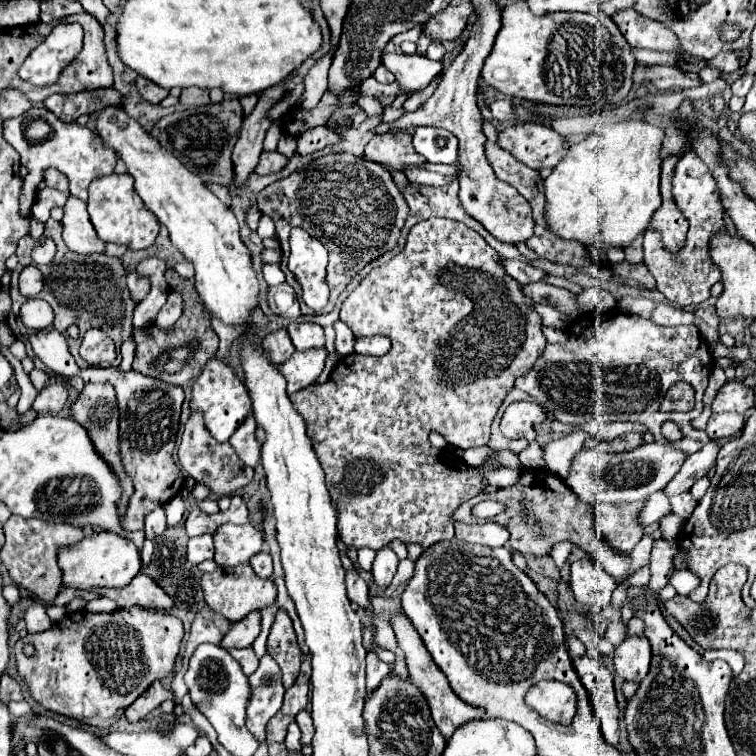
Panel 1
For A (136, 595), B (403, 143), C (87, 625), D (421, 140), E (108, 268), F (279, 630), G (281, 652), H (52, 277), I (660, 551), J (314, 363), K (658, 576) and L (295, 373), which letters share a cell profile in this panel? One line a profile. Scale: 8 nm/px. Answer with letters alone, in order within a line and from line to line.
A
B
C
D
E H
F G
I K
J L

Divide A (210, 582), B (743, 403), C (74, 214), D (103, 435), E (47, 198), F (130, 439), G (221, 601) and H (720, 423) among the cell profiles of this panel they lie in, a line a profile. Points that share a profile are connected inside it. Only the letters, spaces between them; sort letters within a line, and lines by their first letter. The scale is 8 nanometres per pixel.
A G
B
C
D
E
F
H

